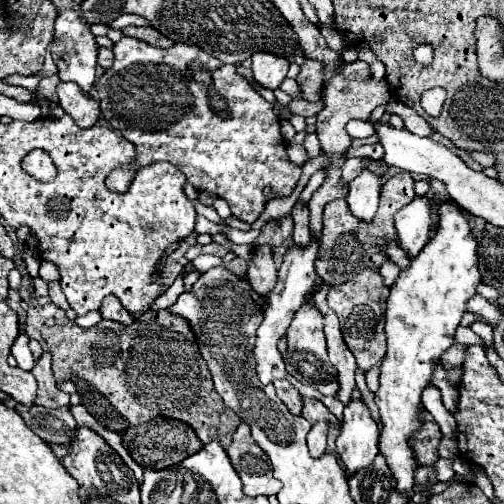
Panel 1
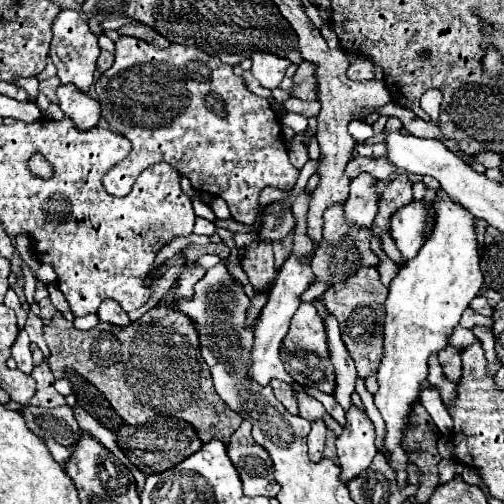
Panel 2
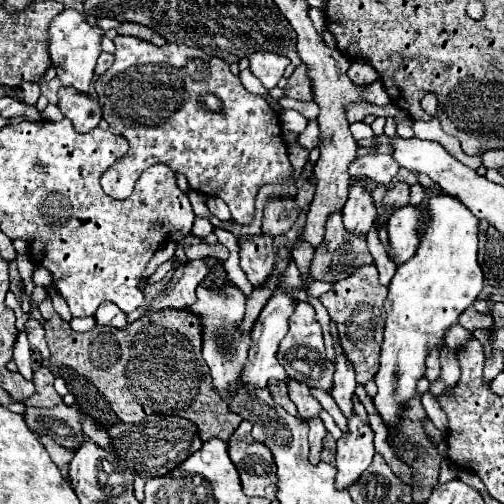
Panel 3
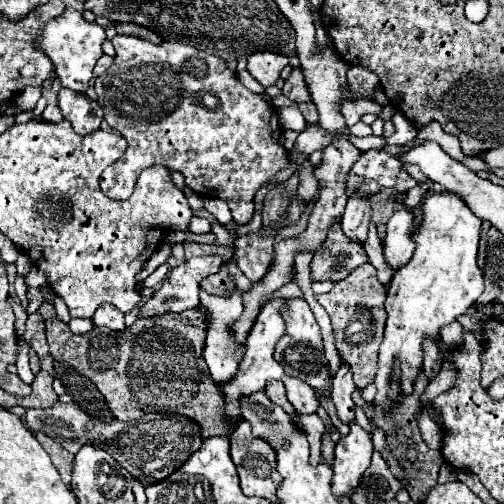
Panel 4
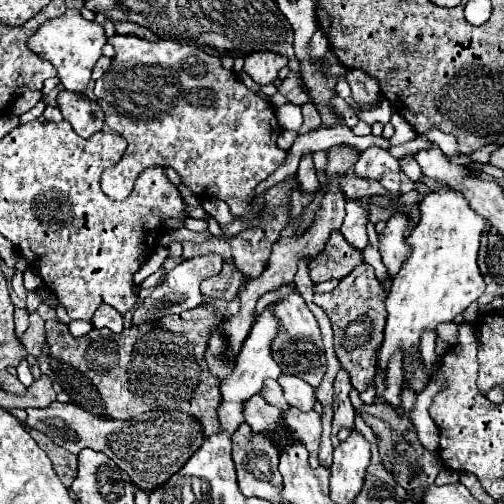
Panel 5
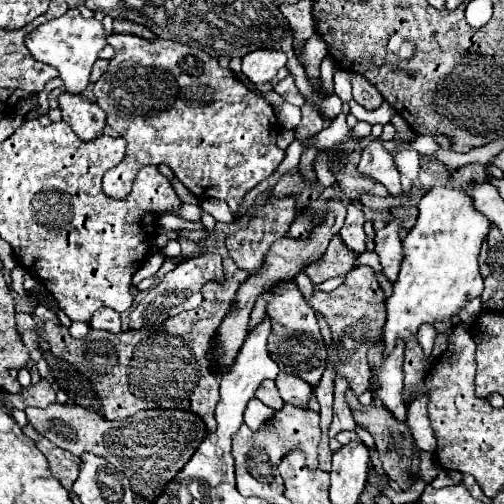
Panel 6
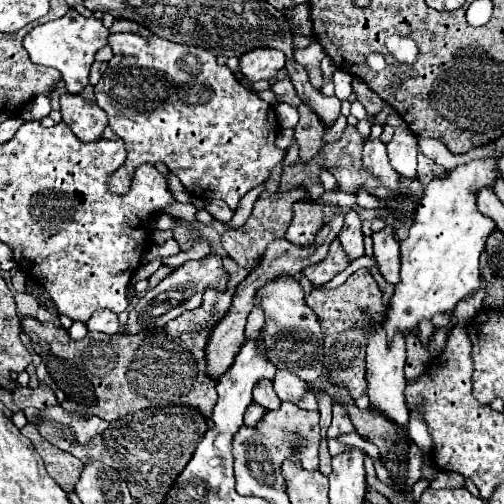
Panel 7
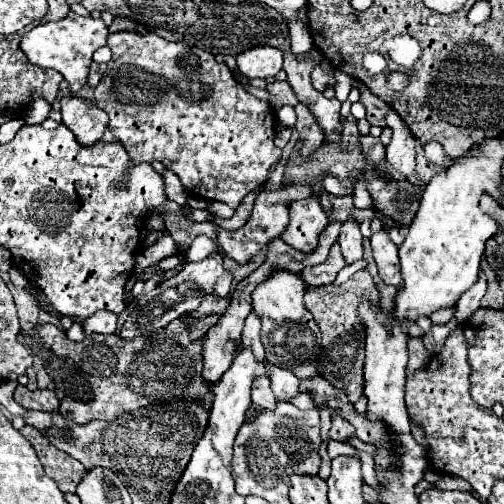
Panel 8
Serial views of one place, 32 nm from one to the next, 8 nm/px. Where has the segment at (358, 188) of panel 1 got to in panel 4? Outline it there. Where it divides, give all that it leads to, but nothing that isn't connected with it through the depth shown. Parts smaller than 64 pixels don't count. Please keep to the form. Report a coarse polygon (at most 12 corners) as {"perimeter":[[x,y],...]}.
{"perimeter":[[354,194],[342,216],[344,234],[364,244],[372,218],[368,196]]}

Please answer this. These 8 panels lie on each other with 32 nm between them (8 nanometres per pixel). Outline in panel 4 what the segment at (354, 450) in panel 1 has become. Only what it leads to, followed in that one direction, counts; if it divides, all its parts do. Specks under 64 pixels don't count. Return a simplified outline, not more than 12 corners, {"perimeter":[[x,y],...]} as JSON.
{"perimeter":[[356,422],[336,444],[332,494],[352,496],[372,440]]}

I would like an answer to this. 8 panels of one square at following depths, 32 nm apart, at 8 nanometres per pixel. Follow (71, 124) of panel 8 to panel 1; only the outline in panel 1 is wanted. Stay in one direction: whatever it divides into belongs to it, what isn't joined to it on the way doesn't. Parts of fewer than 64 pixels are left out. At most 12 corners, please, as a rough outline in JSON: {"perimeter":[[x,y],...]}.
{"perimeter":[[60,82],[62,110],[80,128],[92,128],[100,104],[72,82]]}

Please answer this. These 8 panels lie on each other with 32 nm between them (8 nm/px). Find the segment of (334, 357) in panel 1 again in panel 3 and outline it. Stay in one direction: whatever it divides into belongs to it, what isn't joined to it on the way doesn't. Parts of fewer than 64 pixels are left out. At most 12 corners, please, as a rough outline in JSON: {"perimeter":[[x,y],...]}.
{"perimeter":[[332,324],[336,360],[330,396],[340,412],[352,416],[356,390],[354,368],[338,346]]}

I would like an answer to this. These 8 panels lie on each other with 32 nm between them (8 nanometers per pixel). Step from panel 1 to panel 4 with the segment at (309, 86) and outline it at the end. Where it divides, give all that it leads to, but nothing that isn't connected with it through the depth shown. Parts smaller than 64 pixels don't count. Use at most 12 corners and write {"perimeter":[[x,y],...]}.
{"perimeter":[[302,68],[292,70],[282,94],[298,104],[310,100]]}

